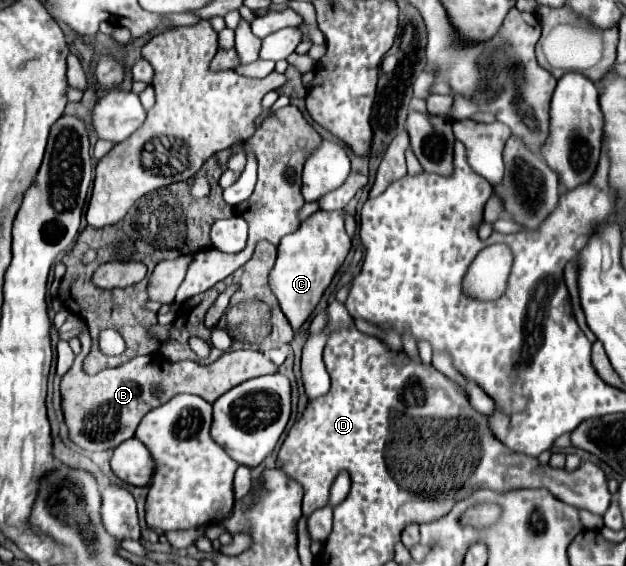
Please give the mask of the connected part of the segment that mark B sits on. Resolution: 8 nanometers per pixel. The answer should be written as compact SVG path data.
M81 334L79 342L81 352L77 354L73 368L61 380L61 408L69 428L69 438L89 452L117 448L127 438L133 438L141 418L149 410L171 400L175 394L197 394L213 404L233 386L257 376L277 372L277 366L263 352L235 350L225 352L225 356L215 360L215 364L207 366L197 362L169 362L159 352L155 352L149 356L135 356L127 364L103 370L97 376L87 376L81 366L91 348L89 334Z

